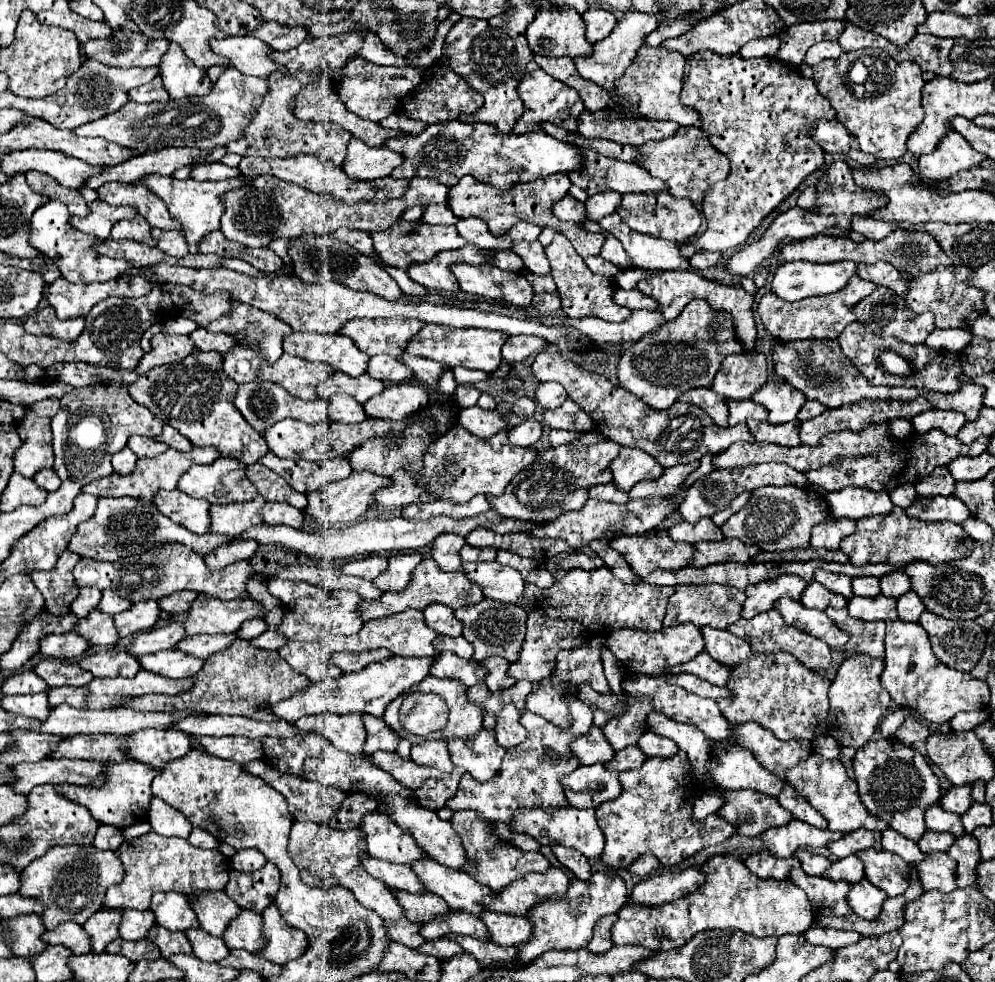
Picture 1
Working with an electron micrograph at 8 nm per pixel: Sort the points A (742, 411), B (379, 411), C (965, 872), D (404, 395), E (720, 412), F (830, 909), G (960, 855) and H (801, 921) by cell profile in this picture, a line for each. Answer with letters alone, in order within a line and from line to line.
A
B D
C G
E
F
H

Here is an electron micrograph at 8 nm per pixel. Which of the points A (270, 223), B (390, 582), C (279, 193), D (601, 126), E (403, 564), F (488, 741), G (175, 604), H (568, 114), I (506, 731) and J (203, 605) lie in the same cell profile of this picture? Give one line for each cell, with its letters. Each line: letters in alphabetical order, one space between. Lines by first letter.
A C
B E
D
F
G
H
I
J

